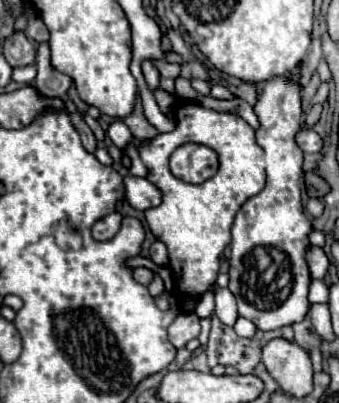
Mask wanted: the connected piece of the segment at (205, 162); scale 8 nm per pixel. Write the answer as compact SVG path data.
M186 143L178 147L170 157L172 175L186 183L203 183L216 174L218 167L217 153L196 143Z

